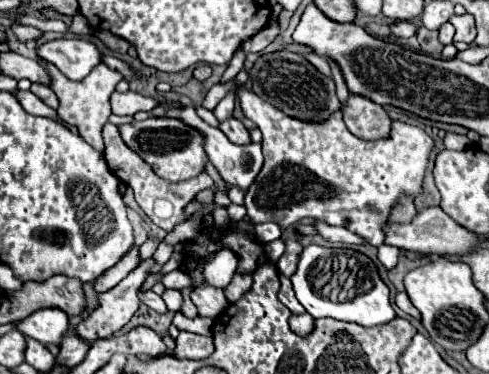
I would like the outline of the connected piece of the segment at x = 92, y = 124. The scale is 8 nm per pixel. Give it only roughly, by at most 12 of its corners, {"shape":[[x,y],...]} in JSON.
{"shape":[[39,60],[59,98],[59,118],[103,152],[109,98],[123,76],[97,64],[71,82]]}

